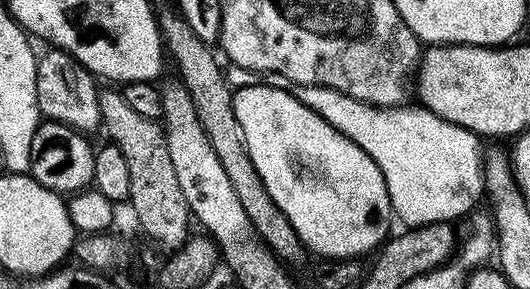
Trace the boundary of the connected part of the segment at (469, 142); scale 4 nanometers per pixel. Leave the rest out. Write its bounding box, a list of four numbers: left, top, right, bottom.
[226,64,485,229]

